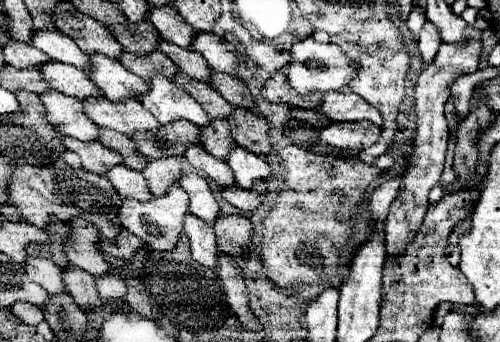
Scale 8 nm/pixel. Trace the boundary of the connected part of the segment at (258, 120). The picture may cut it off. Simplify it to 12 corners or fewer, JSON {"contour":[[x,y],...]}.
{"contour":[[233,108],[227,122],[233,140],[247,152],[273,150],[271,124],[245,108]]}

